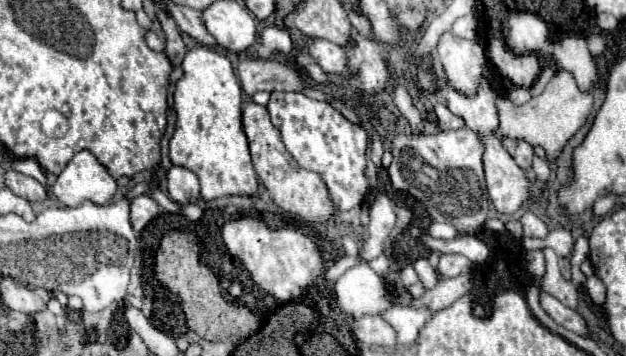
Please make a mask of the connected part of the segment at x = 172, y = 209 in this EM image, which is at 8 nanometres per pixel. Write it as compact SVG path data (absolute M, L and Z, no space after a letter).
M154 188L151 190L150 195L165 212L168 213L180 213L181 207L177 203L173 202L167 195L165 195L159 188Z

